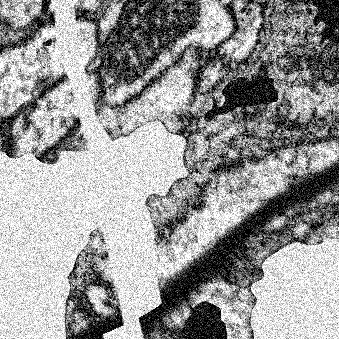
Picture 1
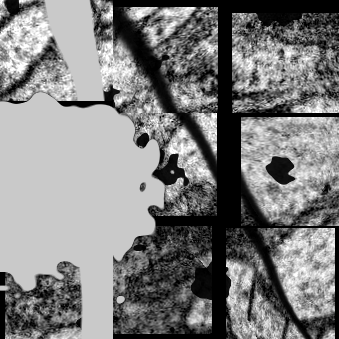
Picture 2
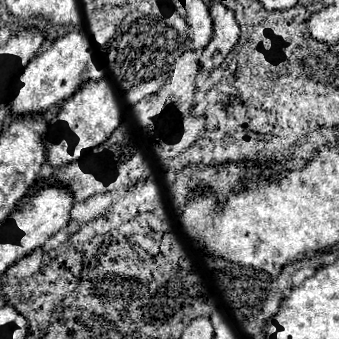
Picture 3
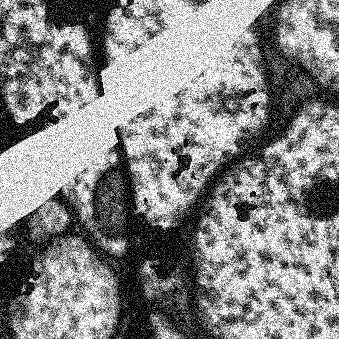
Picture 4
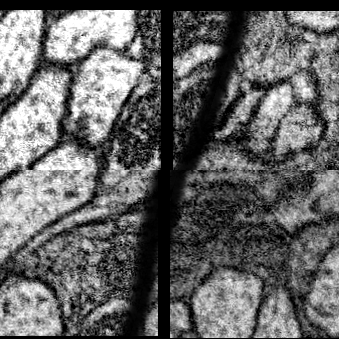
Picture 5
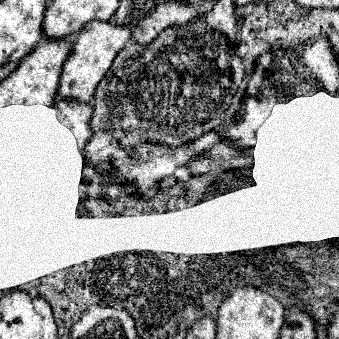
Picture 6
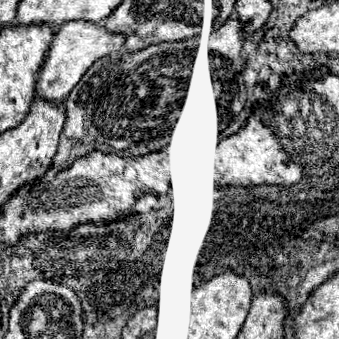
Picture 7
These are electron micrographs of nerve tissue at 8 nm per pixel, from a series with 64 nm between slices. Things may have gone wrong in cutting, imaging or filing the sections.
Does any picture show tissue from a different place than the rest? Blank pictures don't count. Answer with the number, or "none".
4

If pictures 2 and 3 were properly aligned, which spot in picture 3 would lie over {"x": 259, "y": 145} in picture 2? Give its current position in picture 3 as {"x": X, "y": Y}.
{"x": 257, "y": 194}

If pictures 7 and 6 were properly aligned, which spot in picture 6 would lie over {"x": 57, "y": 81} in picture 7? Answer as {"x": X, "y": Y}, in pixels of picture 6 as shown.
{"x": 87, "y": 74}

